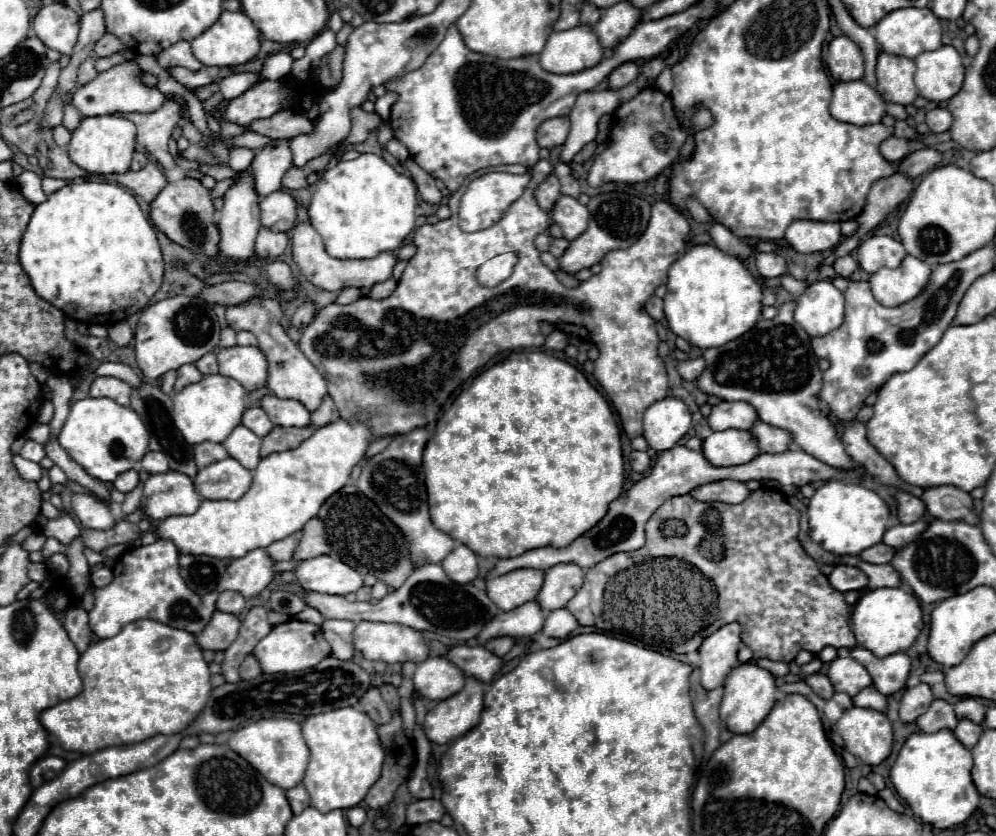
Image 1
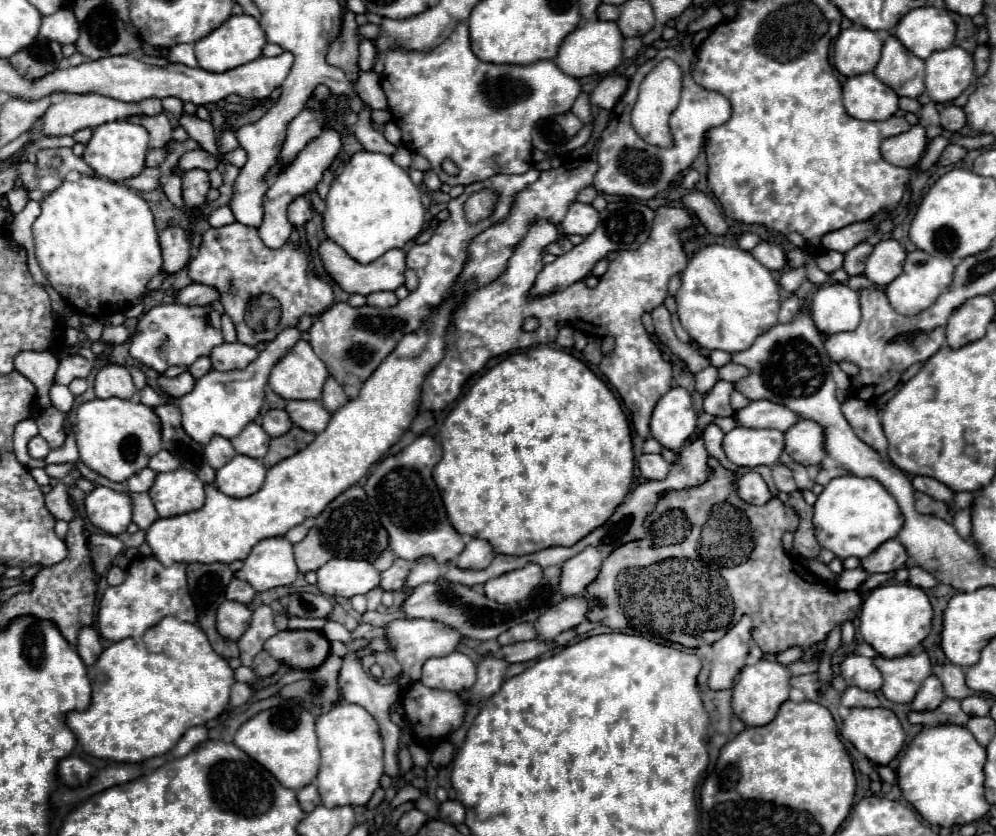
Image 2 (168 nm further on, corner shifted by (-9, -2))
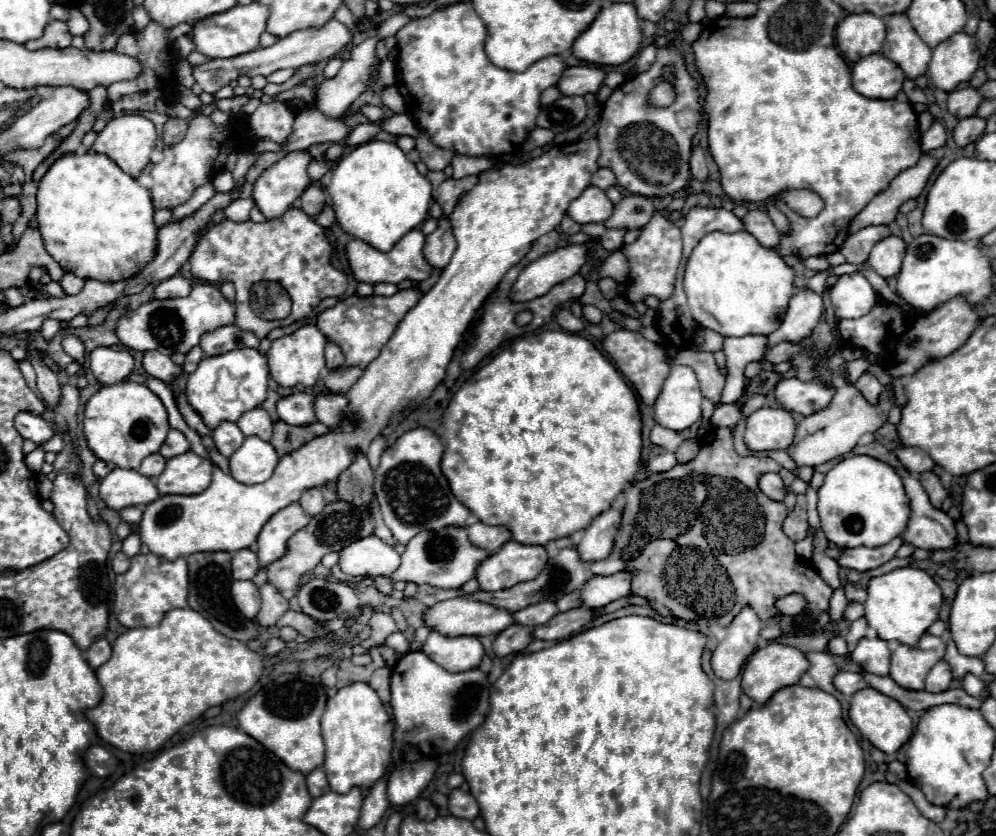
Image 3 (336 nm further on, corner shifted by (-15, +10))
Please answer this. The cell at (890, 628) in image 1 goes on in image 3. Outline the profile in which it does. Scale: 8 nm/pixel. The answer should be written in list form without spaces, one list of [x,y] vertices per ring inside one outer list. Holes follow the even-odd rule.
[[[898,568],[884,576],[876,576],[868,584],[868,598],[864,602],[868,626],[878,632],[882,640],[898,640],[900,644],[916,646],[920,636],[938,620],[938,608],[942,604],[940,586],[924,570]]]

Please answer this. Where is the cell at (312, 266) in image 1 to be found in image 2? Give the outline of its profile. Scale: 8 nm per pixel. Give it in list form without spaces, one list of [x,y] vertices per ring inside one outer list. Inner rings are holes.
[[[324,240],[318,248],[320,252],[320,258],[328,270],[328,274],[340,284],[342,290],[346,290],[348,294],[362,294],[362,296],[368,296],[372,292],[380,292],[380,290],[396,290],[398,286],[404,284],[404,270],[406,270],[406,254],[404,250],[388,250],[384,256],[380,256],[378,260],[370,262],[370,264],[360,264],[356,262],[352,256],[348,256],[348,252],[338,246],[336,242],[332,240]]]

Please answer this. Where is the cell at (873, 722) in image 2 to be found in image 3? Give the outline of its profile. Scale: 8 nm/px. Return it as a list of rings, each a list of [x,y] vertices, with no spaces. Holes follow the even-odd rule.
[[[864,688],[852,696],[848,716],[866,740],[870,740],[878,750],[886,754],[894,754],[896,750],[900,750],[912,736],[912,720],[906,710],[896,700],[884,696],[882,692],[876,692],[874,688]]]

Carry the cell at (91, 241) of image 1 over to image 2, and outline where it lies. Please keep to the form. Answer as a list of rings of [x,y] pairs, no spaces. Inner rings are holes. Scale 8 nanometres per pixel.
[[[80,176],[76,182],[64,180],[40,202],[40,206],[42,212],[32,224],[36,258],[48,282],[70,308],[92,318],[108,318],[140,300],[146,284],[162,268],[162,252],[154,216],[138,192],[108,178]]]

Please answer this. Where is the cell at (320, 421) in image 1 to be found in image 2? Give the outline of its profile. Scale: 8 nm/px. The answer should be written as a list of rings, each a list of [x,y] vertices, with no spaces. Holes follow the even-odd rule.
[[[328,376],[326,384],[324,384],[324,390],[322,390],[322,404],[326,404],[326,408],[330,412],[336,412],[340,406],[346,404],[346,400],[348,398],[346,398],[342,386],[332,376]]]

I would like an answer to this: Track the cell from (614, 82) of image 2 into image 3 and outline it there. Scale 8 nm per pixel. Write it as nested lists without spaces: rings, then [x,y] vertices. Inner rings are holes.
[[[572,66],[564,70],[558,82],[558,88],[564,96],[596,94],[604,84],[604,78],[606,78],[606,72],[596,66]]]

